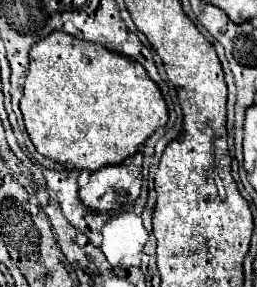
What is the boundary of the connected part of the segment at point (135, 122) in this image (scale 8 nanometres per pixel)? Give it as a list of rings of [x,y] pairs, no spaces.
[[[52,31],[48,37],[32,45],[20,111],[30,141],[38,153],[52,161],[88,171],[122,163],[126,157],[136,153],[152,133],[168,123],[168,107],[160,87],[148,77],[140,63],[106,49],[100,43],[82,41],[64,31]]]

